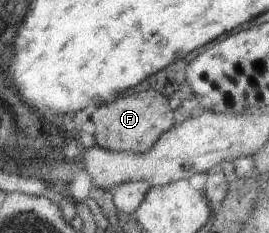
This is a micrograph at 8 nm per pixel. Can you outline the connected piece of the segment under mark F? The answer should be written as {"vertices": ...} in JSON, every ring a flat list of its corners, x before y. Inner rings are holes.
{"vertices":[[141,91,131,93,127,97,119,95,117,99,101,104,90,115,95,124,94,134,97,145,116,152,147,153,153,144,176,123,173,110,169,107,169,99,157,91]]}

